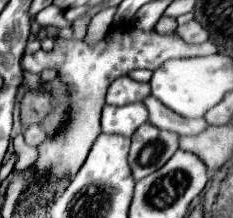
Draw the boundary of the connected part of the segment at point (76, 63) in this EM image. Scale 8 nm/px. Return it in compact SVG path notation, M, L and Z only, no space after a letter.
M121 24L121 26L111 26L107 30L107 34L97 44L87 44L85 40L59 38L51 52L37 50L35 54L23 56L23 60L21 60L23 70L41 74L45 68L53 68L59 72L61 82L71 86L69 118L53 136L47 136L43 140L43 144L37 146L39 156L35 160L35 168L47 170L47 172L51 172L51 168L59 168L59 176L55 176L55 178L75 176L75 172L85 162L85 158L91 150L91 144L101 134L101 124L99 124L101 110L105 106L107 88L115 78L125 76L137 68L157 70L165 60L171 60L171 58L207 56L207 54L215 54L215 52L217 52L217 46L211 40L207 40L203 44L189 44L177 32L159 34L155 30L145 32L145 30L137 30L131 24Z

